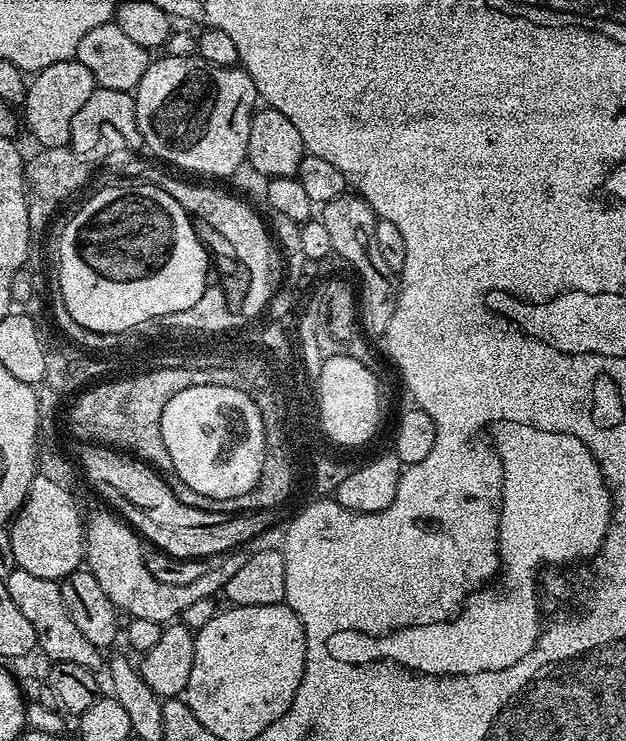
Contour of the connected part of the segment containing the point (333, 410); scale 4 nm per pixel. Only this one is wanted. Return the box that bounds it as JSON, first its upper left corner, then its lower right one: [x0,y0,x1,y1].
[320,355,380,448]

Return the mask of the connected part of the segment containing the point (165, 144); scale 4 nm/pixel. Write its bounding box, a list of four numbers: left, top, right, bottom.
[134,54,258,178]

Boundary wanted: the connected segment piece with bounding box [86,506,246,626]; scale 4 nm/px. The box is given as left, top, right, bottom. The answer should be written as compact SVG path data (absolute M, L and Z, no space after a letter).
M99 506L86 516L86 567L98 578L98 586L106 593L106 598L128 618L147 618L167 626L187 610L193 602L201 598L216 598L223 593L226 582L246 563L243 551L233 550L221 555L208 569L197 578L183 586L170 586L167 582L158 582L150 570L146 570L145 545L135 528L107 506Z

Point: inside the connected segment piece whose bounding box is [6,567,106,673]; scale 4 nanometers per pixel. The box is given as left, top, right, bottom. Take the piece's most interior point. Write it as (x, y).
(40, 599)

